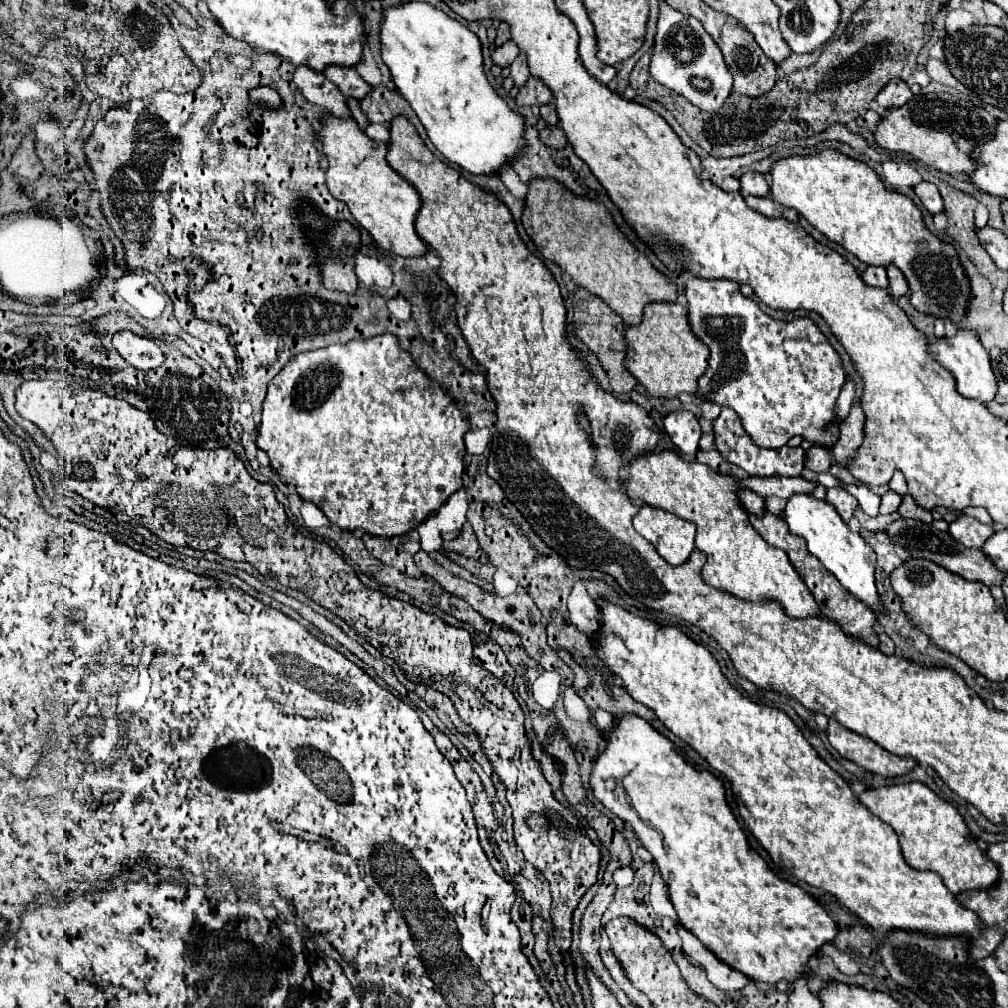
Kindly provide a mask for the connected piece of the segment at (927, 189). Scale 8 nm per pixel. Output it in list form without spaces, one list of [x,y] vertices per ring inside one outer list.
[[[920,182],[918,186],[914,186],[914,192],[916,192],[916,196],[922,200],[922,204],[924,204],[932,214],[938,214],[938,212],[944,210],[944,206],[942,206],[942,196],[940,196],[936,184],[932,184],[932,182]]]

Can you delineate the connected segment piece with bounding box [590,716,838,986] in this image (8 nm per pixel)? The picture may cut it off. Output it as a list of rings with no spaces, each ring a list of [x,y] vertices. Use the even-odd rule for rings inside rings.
[[[622,716],[616,720],[616,728],[612,732],[608,732],[608,746],[604,752],[600,752],[600,756],[596,758],[594,762],[594,770],[592,770],[592,790],[596,794],[596,798],[608,808],[612,810],[614,814],[618,814],[626,824],[632,826],[632,830],[636,832],[636,836],[642,840],[644,848],[654,856],[654,862],[658,864],[660,872],[662,872],[662,878],[666,880],[668,888],[670,888],[670,898],[672,898],[672,904],[676,908],[676,914],[680,918],[680,924],[690,930],[698,940],[702,940],[706,944],[706,948],[710,952],[716,954],[716,958],[720,958],[722,962],[730,964],[734,970],[746,974],[750,980],[756,980],[756,982],[764,982],[764,984],[778,984],[780,980],[786,980],[786,982],[794,982],[798,980],[800,976],[806,974],[806,964],[812,956],[818,954],[818,950],[824,946],[824,944],[830,944],[836,934],[838,934],[838,928],[836,928],[836,922],[828,916],[828,912],[818,904],[818,900],[814,896],[810,896],[808,892],[804,892],[800,886],[792,884],[792,882],[786,882],[782,878],[778,878],[770,866],[766,864],[766,860],[750,848],[748,844],[748,838],[744,834],[744,830],[740,828],[740,824],[736,822],[728,802],[726,802],[726,794],[724,794],[724,784],[718,776],[714,776],[710,770],[700,770],[690,766],[678,752],[676,752],[676,746],[674,742],[670,742],[668,738],[664,738],[662,734],[658,734],[646,720],[638,718],[638,716]]]

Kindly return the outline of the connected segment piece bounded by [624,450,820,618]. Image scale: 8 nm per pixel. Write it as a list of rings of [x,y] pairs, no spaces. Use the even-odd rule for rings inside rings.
[[[660,450],[660,452],[652,452],[652,454],[644,454],[638,456],[636,460],[630,462],[630,478],[626,480],[624,492],[630,498],[640,498],[644,504],[666,510],[670,514],[676,514],[684,520],[690,520],[696,524],[698,532],[696,532],[696,548],[706,552],[708,560],[702,568],[702,578],[708,586],[730,592],[732,596],[738,596],[740,600],[750,600],[750,602],[778,602],[782,606],[782,610],[792,616],[792,618],[806,618],[806,616],[820,616],[818,604],[814,600],[814,596],[810,594],[810,590],[806,588],[804,580],[800,578],[800,574],[794,570],[794,566],[790,564],[788,556],[784,550],[770,546],[750,524],[746,510],[740,506],[736,490],[749,489],[754,493],[766,497],[778,497],[788,499],[794,494],[812,494],[812,490],[816,488],[816,482],[806,480],[804,476],[784,477],[772,476],[768,478],[748,477],[748,480],[734,480],[730,476],[718,474],[714,472],[710,466],[700,464],[700,462],[686,462],[682,460],[676,452],[672,450]]]

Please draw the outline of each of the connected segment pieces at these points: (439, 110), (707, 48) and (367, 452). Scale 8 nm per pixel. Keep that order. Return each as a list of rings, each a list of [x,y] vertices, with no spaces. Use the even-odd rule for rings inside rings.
[[[408,2],[398,8],[388,8],[382,22],[382,58],[392,72],[392,80],[398,92],[408,100],[422,126],[426,128],[428,138],[450,162],[458,164],[470,174],[488,176],[500,174],[504,166],[524,154],[526,118],[516,114],[488,82],[484,74],[480,40],[458,20],[448,18],[442,10],[426,2]]]
[[[660,2],[660,18],[650,74],[656,82],[682,94],[704,112],[720,110],[732,90],[732,72],[728,70],[724,56],[712,36],[696,18],[684,16],[682,12],[670,8],[666,2]]]
[[[380,334],[368,340],[352,340],[346,344],[334,344],[324,350],[312,350],[298,354],[296,358],[290,358],[288,364],[280,370],[278,376],[274,376],[268,384],[268,394],[264,400],[262,410],[262,422],[258,426],[258,438],[256,444],[262,448],[272,468],[288,480],[288,484],[296,486],[296,492],[300,498],[314,502],[332,524],[344,528],[344,530],[364,530],[372,536],[392,538],[408,534],[410,530],[416,530],[430,514],[434,514],[456,490],[462,488],[462,474],[464,474],[464,434],[468,432],[470,422],[468,416],[462,414],[462,410],[456,406],[456,402],[440,388],[432,386],[430,378],[416,366],[410,352],[402,350],[398,344],[398,338],[394,334]]]

